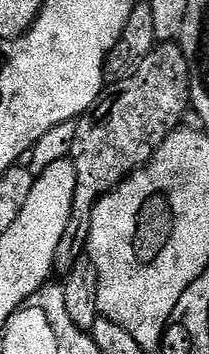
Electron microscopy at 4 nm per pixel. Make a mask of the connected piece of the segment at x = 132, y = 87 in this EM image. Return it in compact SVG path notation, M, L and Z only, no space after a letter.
M177 41L155 45L134 73L113 83L92 109L77 119L76 140L72 140L69 159L76 172L76 192L72 212L60 244L56 244L51 273L64 280L72 268L83 261L90 241L90 217L105 194L145 166L164 144L166 137L183 125L182 117L190 105L190 69Z

